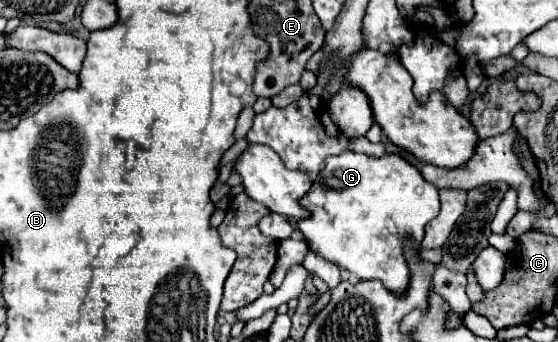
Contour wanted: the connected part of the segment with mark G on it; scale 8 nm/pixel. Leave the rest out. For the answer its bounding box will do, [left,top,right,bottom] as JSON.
[298,152,440,298]

